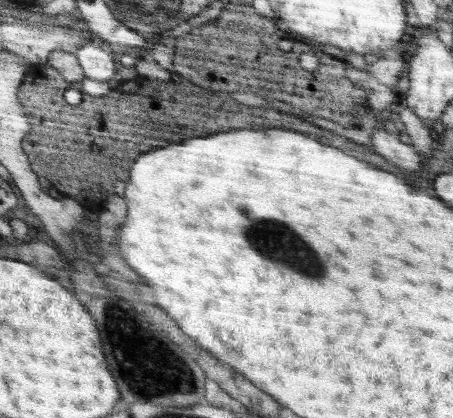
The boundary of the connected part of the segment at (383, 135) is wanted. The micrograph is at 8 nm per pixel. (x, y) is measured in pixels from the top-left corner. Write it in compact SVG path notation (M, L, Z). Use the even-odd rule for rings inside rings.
M379 122L379 128L372 135L372 143L378 155L393 163L404 173L418 173L422 167L422 158L416 153L414 146L403 143L394 134L385 130Z

